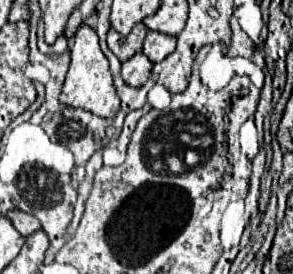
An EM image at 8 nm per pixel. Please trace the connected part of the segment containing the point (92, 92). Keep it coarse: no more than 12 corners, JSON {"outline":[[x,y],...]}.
{"outline":[[82,24],[60,94],[70,108],[120,110],[98,34]]}

